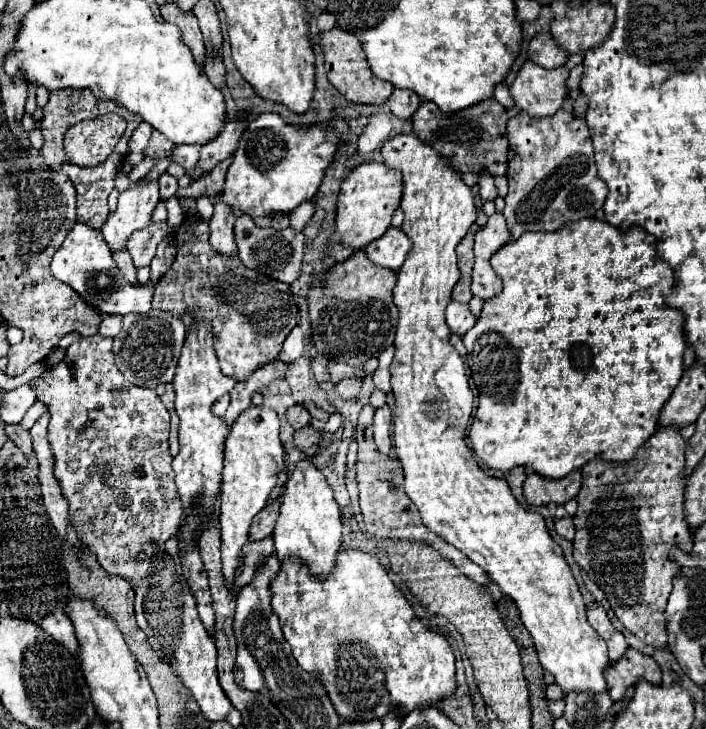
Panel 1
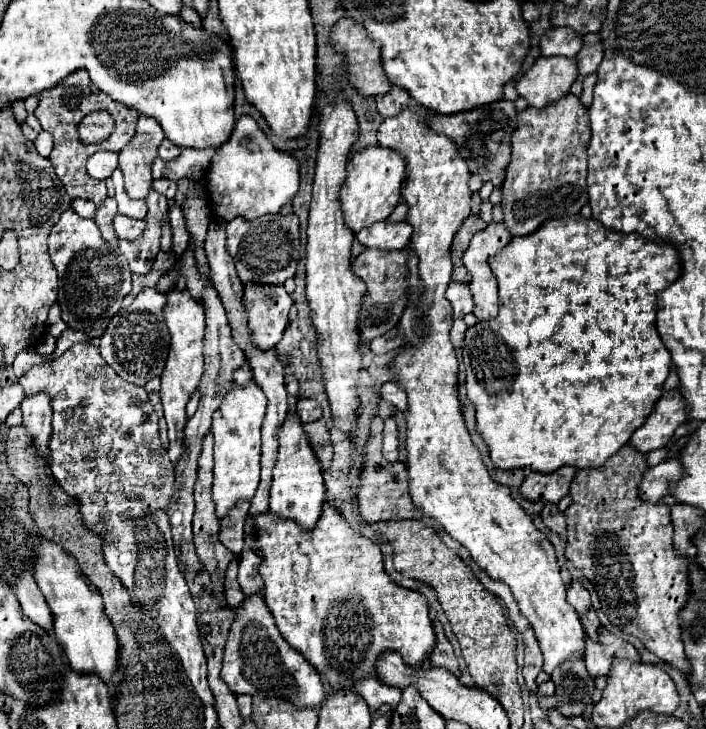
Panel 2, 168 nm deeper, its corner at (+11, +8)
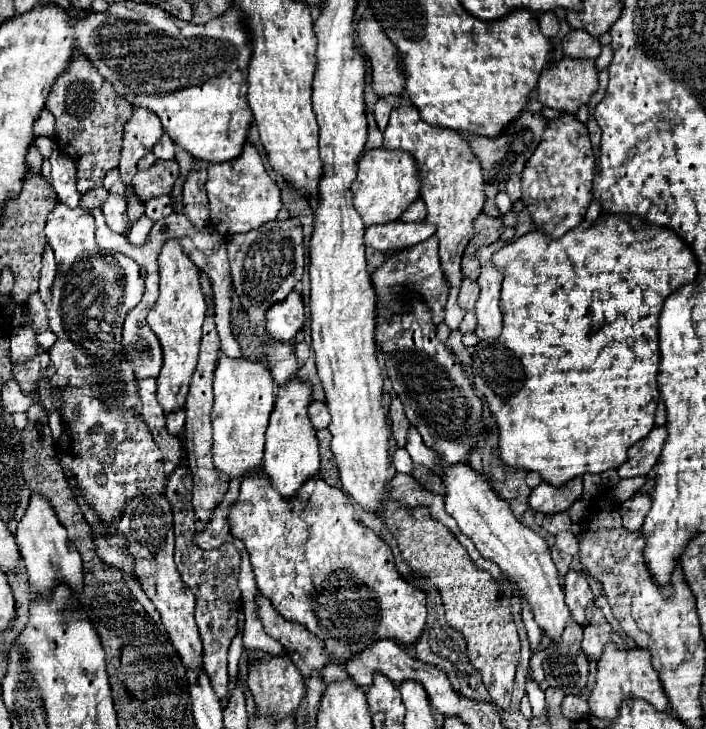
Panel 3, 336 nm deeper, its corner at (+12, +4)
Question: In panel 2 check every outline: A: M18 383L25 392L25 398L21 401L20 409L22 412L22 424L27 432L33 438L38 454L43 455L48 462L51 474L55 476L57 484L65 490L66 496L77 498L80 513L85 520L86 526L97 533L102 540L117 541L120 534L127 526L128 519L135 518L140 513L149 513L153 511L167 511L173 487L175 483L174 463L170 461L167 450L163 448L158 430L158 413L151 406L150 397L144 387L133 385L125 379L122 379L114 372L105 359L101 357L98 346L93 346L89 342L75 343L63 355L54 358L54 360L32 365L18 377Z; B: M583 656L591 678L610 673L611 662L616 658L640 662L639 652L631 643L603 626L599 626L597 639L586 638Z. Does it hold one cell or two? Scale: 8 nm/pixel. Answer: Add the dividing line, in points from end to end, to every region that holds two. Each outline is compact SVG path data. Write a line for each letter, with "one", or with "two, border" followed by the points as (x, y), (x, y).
A: two, border (25, 396), (44, 391), (50, 399), (52, 412), (47, 460)
B: one

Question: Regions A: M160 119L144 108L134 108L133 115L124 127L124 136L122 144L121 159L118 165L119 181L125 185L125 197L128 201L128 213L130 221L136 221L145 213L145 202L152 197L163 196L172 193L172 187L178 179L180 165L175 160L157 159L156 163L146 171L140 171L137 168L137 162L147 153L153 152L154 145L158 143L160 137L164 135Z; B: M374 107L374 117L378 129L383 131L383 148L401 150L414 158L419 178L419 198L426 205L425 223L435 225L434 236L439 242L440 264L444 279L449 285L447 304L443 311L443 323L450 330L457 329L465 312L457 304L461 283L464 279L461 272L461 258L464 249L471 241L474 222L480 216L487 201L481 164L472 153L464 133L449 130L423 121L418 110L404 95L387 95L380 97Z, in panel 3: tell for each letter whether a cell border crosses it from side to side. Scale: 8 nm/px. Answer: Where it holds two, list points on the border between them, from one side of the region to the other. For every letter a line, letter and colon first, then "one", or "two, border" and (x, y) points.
A: two, border (138, 170), (132, 179), (131, 185), (135, 194), (144, 202)
B: two, border (404, 96), (389, 113), (383, 130)

